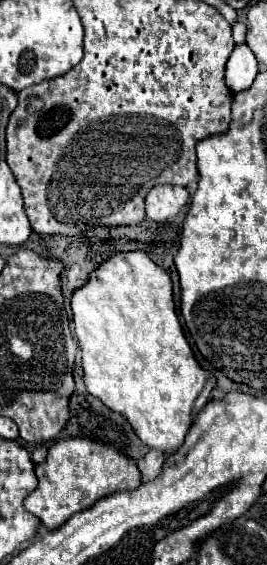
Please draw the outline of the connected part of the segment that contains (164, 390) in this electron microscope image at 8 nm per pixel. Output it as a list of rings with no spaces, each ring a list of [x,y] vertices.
[[[145,251],[115,253],[89,275],[83,287],[73,291],[71,311],[75,335],[81,345],[83,379],[87,391],[101,399],[111,411],[125,415],[145,445],[161,449],[163,453],[175,451],[183,443],[195,415],[209,401],[209,395],[215,387],[215,377],[199,367],[185,339],[175,313],[169,273],[153,263]]]

